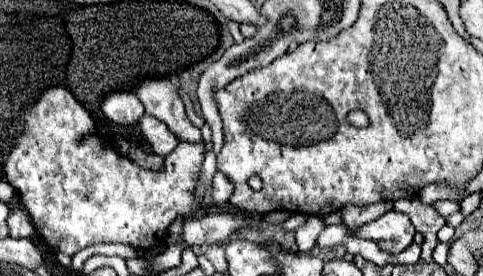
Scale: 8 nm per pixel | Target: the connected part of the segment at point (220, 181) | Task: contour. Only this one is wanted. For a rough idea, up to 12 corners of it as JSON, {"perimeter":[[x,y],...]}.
{"perimeter":[[222,172],[212,184],[214,204],[228,202],[232,184]]}

